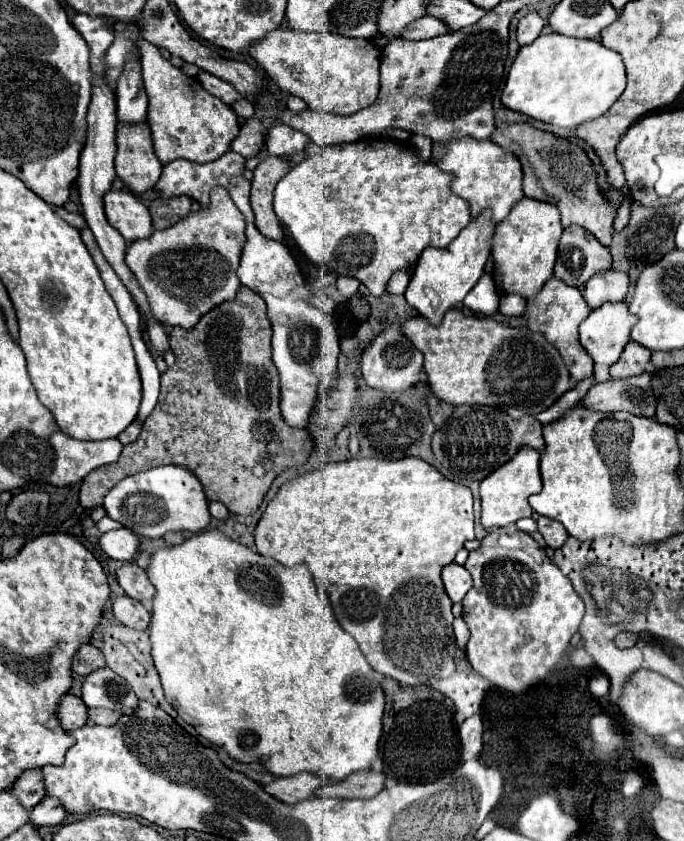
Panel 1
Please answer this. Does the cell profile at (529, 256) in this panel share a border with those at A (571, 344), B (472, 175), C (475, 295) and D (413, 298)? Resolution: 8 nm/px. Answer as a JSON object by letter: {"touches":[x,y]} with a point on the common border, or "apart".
{"A":{"touches":[540,289]},"B":{"touches":[511,210]},"C":{"touches":[495,285]},"D":{"touches":[492,239]}}

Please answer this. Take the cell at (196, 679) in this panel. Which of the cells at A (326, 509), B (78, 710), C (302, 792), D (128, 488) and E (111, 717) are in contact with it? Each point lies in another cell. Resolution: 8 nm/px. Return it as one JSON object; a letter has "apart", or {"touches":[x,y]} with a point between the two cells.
{"A":{"touches":[352,638]},"B":"apart","C":{"touches":[301,772]},"D":{"touches":[200,531]},"E":"apart"}

